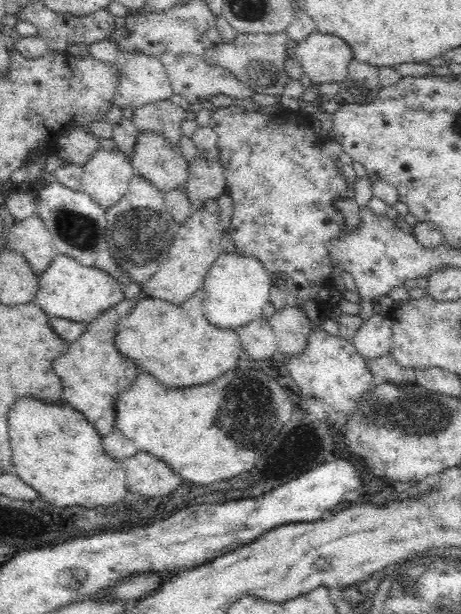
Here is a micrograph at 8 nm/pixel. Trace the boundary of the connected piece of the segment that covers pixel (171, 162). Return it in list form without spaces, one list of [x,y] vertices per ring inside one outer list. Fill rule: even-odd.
[[[139,132],[129,160],[137,175],[149,181],[163,194],[187,183],[187,177],[189,177],[187,161],[178,145],[171,144],[171,141],[167,141],[161,133]]]

